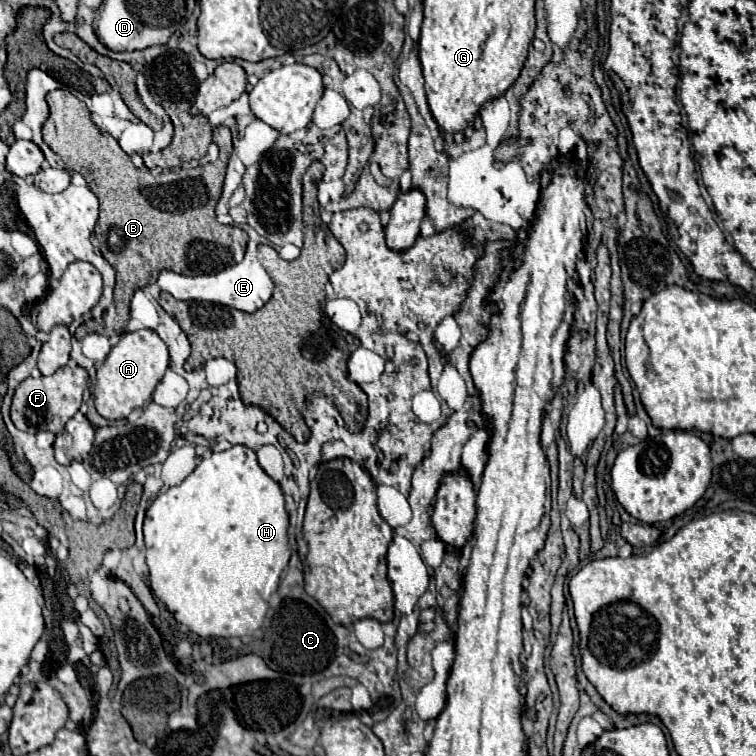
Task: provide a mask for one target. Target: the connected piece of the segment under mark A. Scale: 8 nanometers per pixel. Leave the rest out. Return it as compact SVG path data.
M137 330L121 336L111 348L103 366L97 370L95 382L95 408L107 420L123 420L131 410L145 406L151 400L155 386L161 382L169 366L169 352L165 342L153 330Z

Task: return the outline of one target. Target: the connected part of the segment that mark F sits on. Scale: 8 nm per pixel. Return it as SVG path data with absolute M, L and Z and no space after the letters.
M63 366L51 376L25 378L13 394L13 404L11 404L13 424L19 430L29 432L29 434L37 434L43 430L57 434L59 430L63 430L65 422L79 412L81 396L83 396L83 390L87 386L87 380L89 380L87 370L81 366Z

